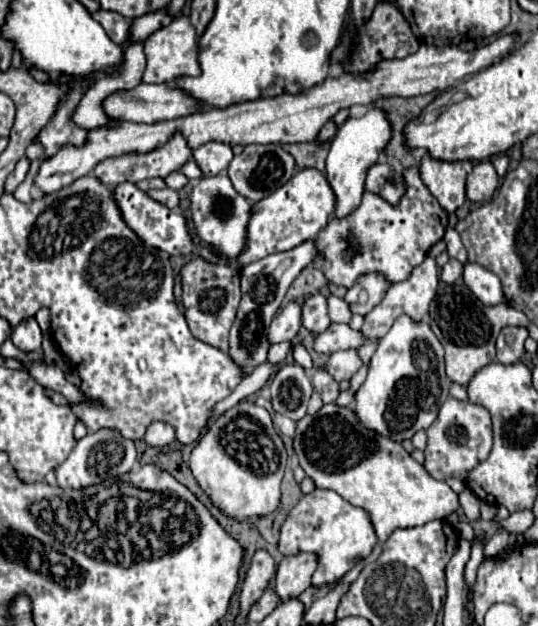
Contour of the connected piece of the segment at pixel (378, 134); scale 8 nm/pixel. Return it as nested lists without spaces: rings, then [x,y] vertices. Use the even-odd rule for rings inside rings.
[[[371,106],[369,112],[361,118],[349,118],[337,132],[335,140],[331,142],[331,150],[327,156],[327,180],[337,196],[337,208],[335,208],[335,216],[343,218],[347,216],[351,210],[355,210],[361,202],[361,196],[365,192],[365,176],[367,170],[379,162],[379,156],[387,150],[389,142],[391,142],[393,130],[391,130],[391,122],[385,114],[383,108]]]

